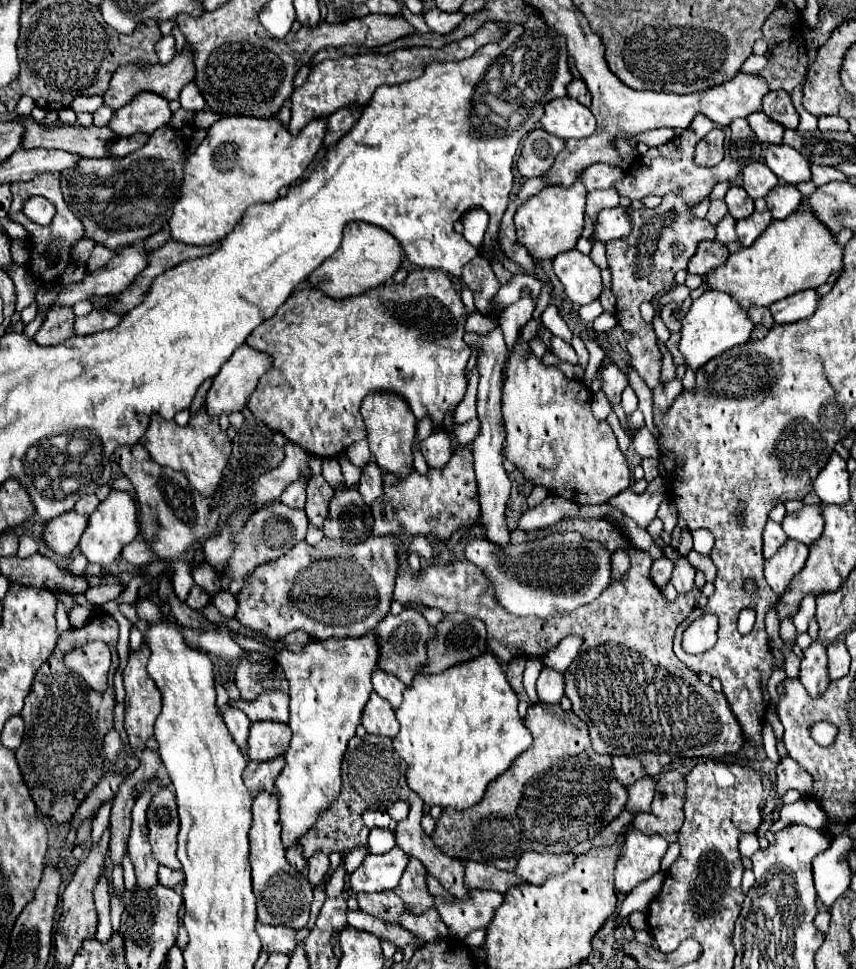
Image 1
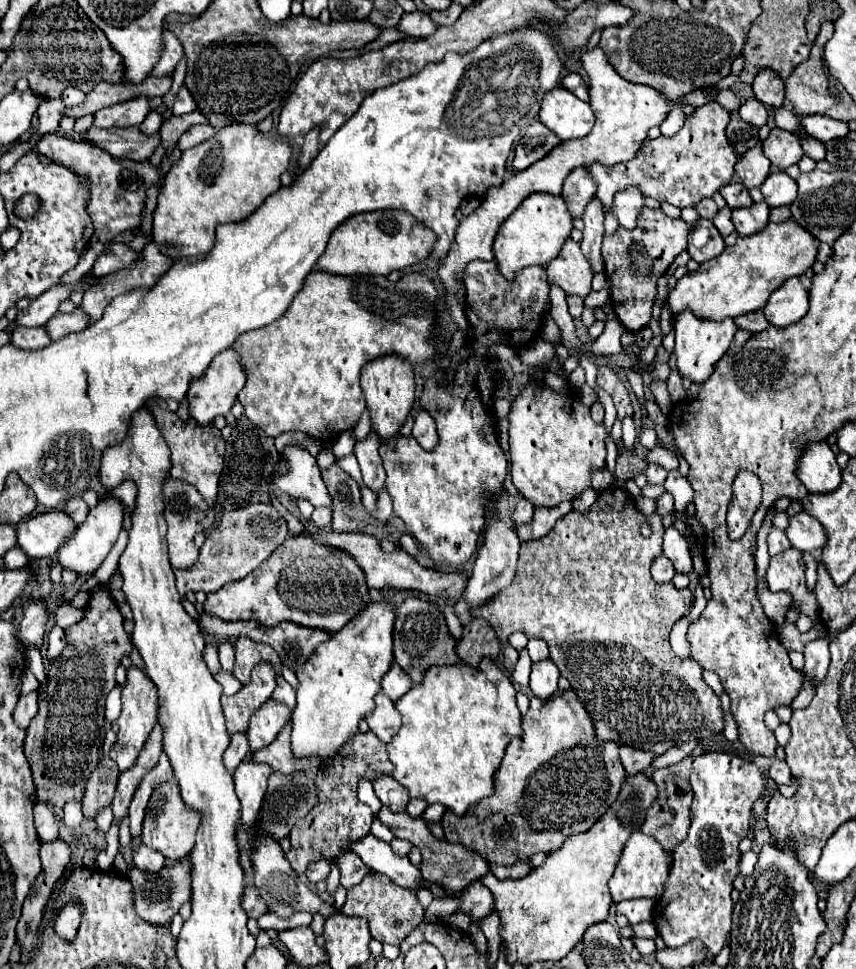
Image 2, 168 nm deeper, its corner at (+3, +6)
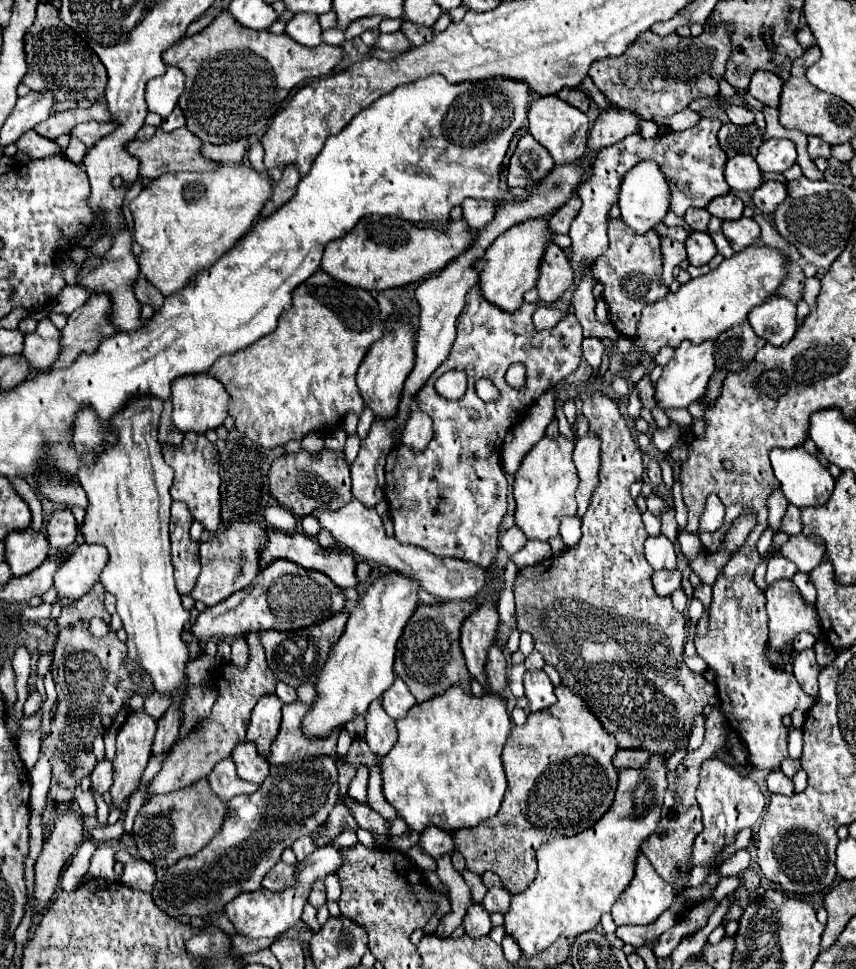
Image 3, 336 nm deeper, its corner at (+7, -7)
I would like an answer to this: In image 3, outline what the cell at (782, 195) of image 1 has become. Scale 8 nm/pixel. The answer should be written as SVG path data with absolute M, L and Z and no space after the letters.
M763 182L755 192L753 192L753 202L763 214L773 214L775 208L787 198L785 186L779 182Z

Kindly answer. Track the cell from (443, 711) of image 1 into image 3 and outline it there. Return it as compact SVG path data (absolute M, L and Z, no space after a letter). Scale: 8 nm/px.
M451 686L443 694L433 696L427 702L415 704L405 718L397 720L399 740L391 752L381 758L383 794L397 814L409 824L409 828L421 832L425 826L439 826L443 830L469 828L487 820L499 812L503 794L507 790L507 778L501 764L501 750L513 728L507 712L507 702L499 694L471 696L461 686Z

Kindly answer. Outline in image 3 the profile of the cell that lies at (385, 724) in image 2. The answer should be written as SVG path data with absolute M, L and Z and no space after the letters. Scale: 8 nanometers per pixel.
M375 700L369 706L369 712L365 716L367 720L367 734L365 740L369 744L369 748L379 754L385 756L397 742L397 730L395 730L395 720L383 710L381 700Z

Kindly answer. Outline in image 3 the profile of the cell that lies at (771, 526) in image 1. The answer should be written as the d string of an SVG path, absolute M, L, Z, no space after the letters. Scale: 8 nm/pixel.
M775 554L771 560L769 560L769 568L767 568L767 582L773 584L775 580L781 580L781 578L793 578L793 574L797 572L795 564L787 558L783 558L781 554Z

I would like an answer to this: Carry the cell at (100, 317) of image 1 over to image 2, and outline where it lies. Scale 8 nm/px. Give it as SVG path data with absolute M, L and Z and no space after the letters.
M79 307L73 313L69 313L69 315L57 313L45 325L49 339L53 339L53 341L59 341L59 339L63 339L65 335L71 335L71 333L79 333L85 327L87 327L87 315Z

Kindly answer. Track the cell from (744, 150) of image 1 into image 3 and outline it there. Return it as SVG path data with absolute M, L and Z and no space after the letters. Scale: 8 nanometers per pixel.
M727 122L719 130L719 142L721 142L723 152L729 158L733 158L737 154L751 154L751 150L761 144L761 136L759 136L757 124L735 126Z

